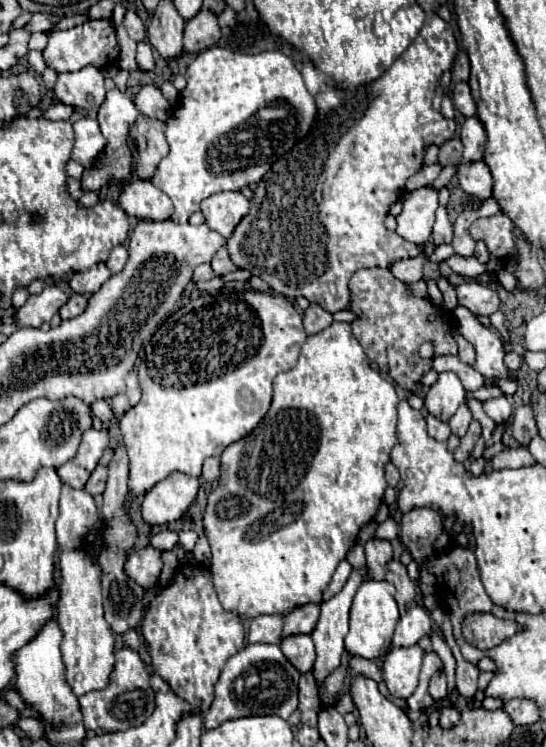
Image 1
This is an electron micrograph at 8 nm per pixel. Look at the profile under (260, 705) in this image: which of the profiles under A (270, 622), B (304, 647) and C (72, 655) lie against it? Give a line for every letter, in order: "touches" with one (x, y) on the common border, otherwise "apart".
A: touches (263, 642)
B: touches (289, 660)
C: apart

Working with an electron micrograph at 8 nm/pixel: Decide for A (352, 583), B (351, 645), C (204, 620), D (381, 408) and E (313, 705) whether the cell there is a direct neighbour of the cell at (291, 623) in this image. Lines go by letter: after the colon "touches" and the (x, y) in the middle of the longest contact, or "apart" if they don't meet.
A: touches (317, 620)
B: apart
C: apart
D: touches (301, 606)
E: apart

